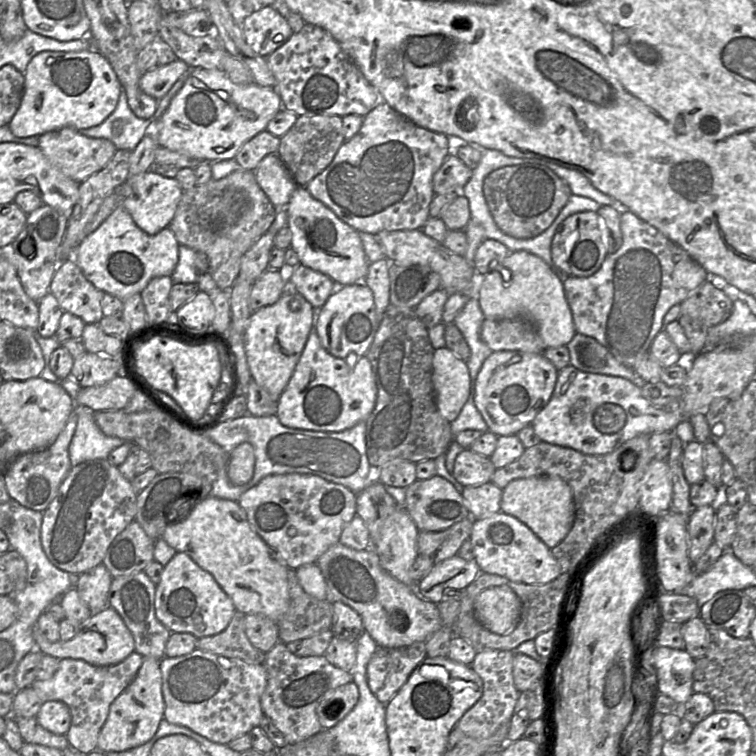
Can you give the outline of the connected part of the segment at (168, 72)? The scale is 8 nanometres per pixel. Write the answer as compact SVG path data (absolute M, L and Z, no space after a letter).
M175 59L167 65L156 65L142 74L139 86L145 94L159 100L189 69L190 67L179 59Z

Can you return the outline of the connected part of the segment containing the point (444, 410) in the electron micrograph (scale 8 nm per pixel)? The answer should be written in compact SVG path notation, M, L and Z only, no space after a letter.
M446 346L434 350L432 382L437 408L448 422L455 420L470 394L467 363Z

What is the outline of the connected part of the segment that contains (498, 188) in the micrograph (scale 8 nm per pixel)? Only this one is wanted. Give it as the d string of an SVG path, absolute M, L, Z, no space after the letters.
M527 161L520 165L498 168L484 180L483 194L492 217L497 226L509 236L532 238L539 235L552 224L572 195L567 183L543 162L545 161Z

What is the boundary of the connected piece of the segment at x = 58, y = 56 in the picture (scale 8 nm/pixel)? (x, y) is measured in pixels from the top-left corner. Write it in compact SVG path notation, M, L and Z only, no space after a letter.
M97 50L44 51L27 66L21 105L9 129L20 138L65 127L78 131L100 125L116 108L122 85L109 61Z

